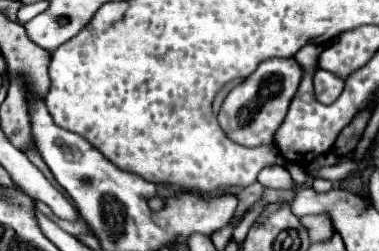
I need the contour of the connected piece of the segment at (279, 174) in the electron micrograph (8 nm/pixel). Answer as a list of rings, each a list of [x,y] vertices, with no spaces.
[[[279,165],[263,168],[258,174],[257,181],[266,188],[274,189],[290,189],[294,183],[288,170]]]

